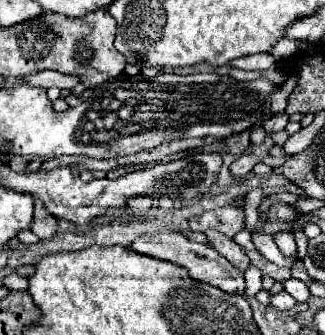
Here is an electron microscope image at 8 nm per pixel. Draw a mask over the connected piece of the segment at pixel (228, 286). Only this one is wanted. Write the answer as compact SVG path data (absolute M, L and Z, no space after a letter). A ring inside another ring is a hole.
M161 231L159 235L155 237L141 237L137 239L133 245L131 245L133 251L141 253L141 255L149 255L153 259L161 259L161 261L169 261L169 263L175 263L179 267L185 267L189 271L189 275L197 281L203 281L203 283L209 283L213 287L219 287L223 289L225 293L231 293L231 295L239 295L245 291L245 279L241 275L239 269L235 269L225 257L221 257L213 247L209 245L203 245L203 243L195 243L191 239L187 239L185 235L181 233L173 233L173 231Z

